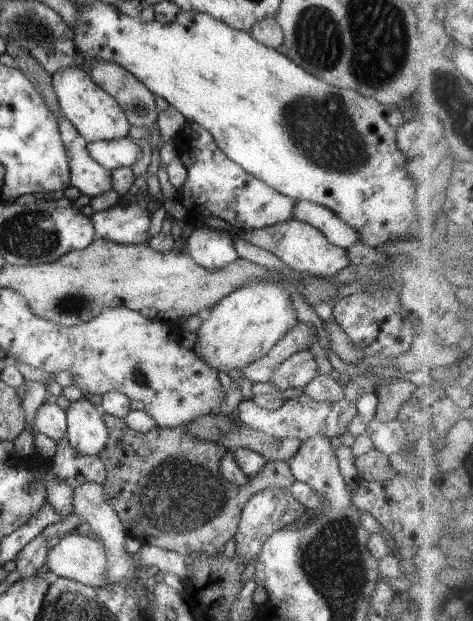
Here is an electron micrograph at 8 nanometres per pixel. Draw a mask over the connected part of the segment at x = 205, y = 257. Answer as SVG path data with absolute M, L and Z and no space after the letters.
M195 225L193 232L187 237L186 248L199 266L211 272L225 268L239 258L234 247L235 241L235 236L231 236L229 232Z

